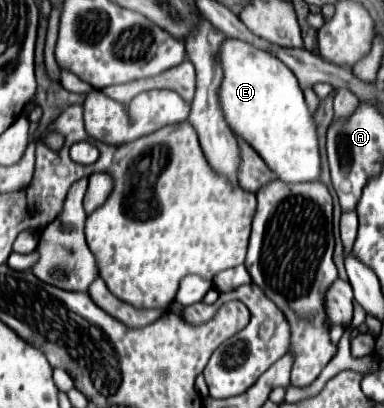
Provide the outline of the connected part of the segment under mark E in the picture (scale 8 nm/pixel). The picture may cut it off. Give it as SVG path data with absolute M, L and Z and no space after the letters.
M226 40L222 46L224 80L220 104L230 130L242 136L282 182L318 182L320 150L316 122L310 114L296 76L270 52Z

